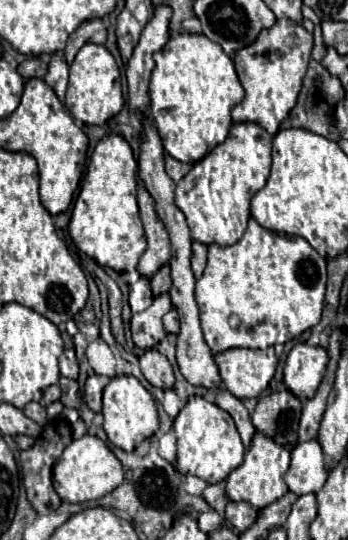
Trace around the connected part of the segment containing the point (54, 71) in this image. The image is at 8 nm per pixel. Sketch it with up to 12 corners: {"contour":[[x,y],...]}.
{"contour":[[55,52],[43,78],[65,102],[69,66]]}

